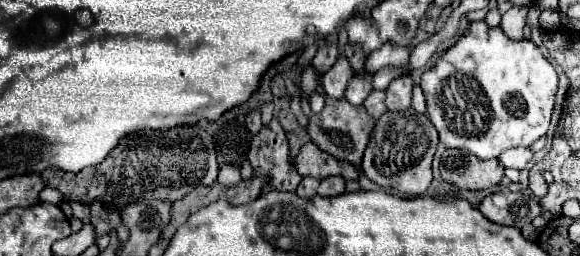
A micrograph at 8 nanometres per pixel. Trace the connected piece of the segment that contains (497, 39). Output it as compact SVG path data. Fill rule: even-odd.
M475 21L433 69L421 75L421 89L439 141L487 161L511 147L529 147L547 133L559 77L535 43L511 41L501 27Z

